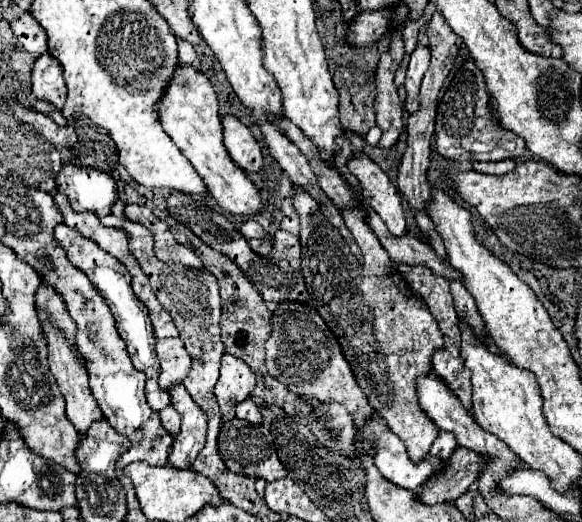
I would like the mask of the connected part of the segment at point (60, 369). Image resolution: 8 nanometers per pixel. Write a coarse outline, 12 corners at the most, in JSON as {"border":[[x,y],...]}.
{"border":[[50,322],[50,370],[66,398],[66,416],[80,434],[104,414],[88,374]]}

